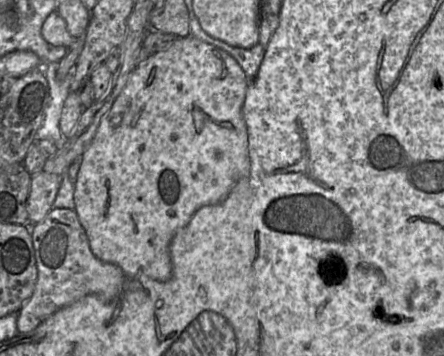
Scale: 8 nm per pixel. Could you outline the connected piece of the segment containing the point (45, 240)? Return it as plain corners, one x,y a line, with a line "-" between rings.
53,208
41,222
33,225
30,229
35,250
38,277
33,295
19,311
17,320
19,334
32,332
58,310
84,296
98,295
104,299
111,300
118,295
126,275
118,265
104,262
92,253
86,232
73,209

